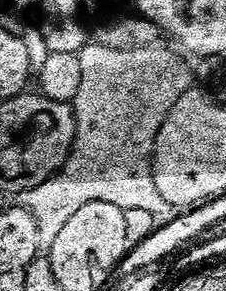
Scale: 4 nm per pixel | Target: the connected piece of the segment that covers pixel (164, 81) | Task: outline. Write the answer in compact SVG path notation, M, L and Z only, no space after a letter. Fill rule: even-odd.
M86 43L77 54L83 79L79 79L79 89L71 102L76 135L68 158L43 183L17 195L18 206L26 209L35 223L36 245L40 252L48 252L51 244L55 243L60 228L86 203L110 203L124 211L127 250L133 249L153 232L157 225L154 215L161 215L165 219L172 214L173 207L163 199L159 191L155 191L152 175L153 145L171 106L194 84L195 73L183 58L176 57L169 49L156 49L155 46L150 43L132 49L116 49Z

